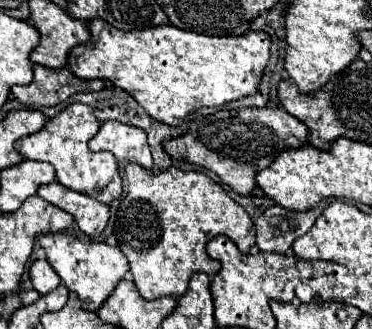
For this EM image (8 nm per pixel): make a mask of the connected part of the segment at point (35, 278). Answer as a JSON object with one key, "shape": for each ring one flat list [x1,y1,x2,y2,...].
{"shape":[[35,260,35,262,31,264,29,276,31,276,33,288,35,288,39,294,47,294,47,292,55,290,55,288,61,284,57,272,51,268,51,264,49,264,47,260]]}

